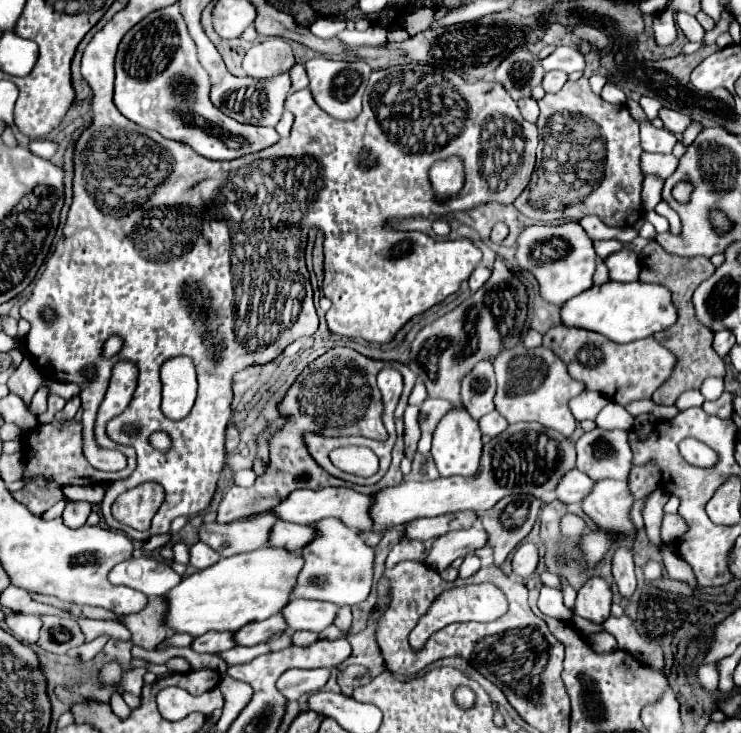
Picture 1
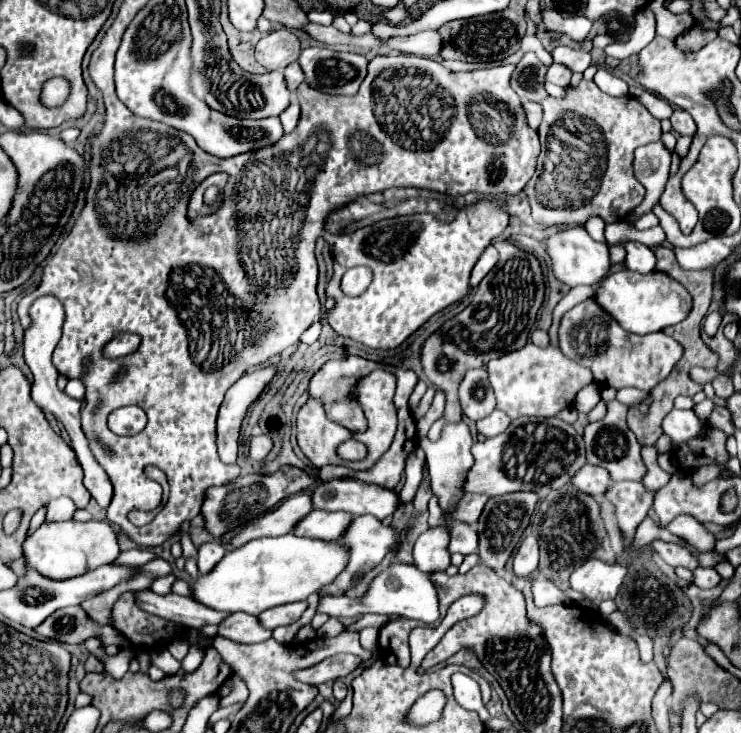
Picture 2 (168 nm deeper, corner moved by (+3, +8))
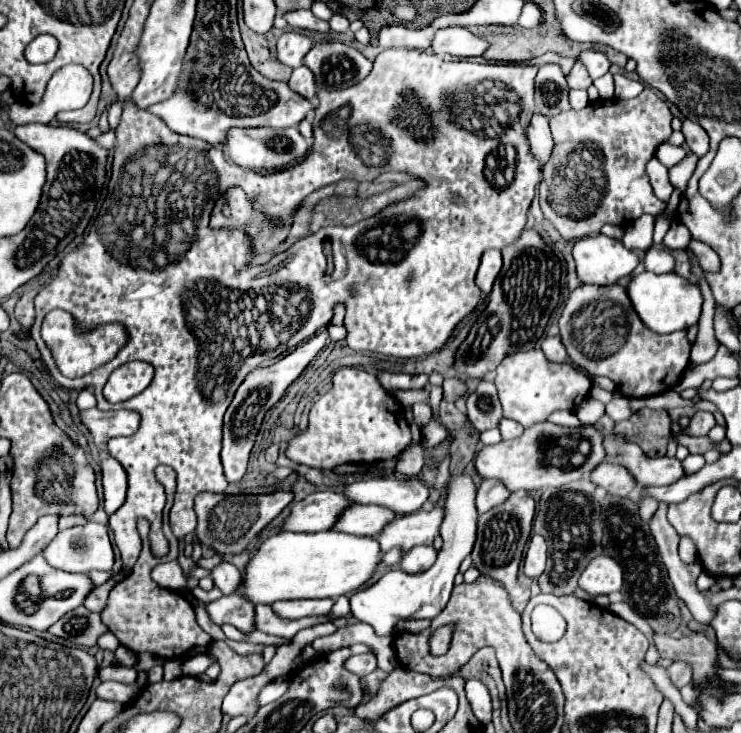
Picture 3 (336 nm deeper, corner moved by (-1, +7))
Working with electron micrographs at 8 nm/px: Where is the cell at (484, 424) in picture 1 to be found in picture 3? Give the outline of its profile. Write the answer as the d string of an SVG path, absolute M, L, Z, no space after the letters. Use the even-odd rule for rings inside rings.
M502 419L500 421L500 433L502 433L502 439L516 439L524 433L524 427L512 419Z

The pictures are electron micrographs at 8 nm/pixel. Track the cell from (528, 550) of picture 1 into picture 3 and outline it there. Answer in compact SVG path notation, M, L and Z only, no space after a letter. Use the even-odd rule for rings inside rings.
M534 535L530 539L530 547L524 559L524 573L530 579L536 579L538 575L544 573L546 567L546 541L542 535Z

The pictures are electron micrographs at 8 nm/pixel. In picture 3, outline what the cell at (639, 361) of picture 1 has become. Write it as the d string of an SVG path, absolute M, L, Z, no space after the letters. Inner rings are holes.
M622 285L576 287L560 317L560 339L574 363L592 375L612 379L618 385L620 395L628 399L650 397L674 389L690 363L690 341L686 331L668 335L648 331Z

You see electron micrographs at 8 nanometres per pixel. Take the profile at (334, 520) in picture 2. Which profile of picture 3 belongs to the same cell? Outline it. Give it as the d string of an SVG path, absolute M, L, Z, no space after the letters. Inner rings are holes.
M352 505L344 511L344 515L340 515L332 529L354 535L378 535L388 523L392 523L392 519L396 519L396 513L388 511L386 507Z

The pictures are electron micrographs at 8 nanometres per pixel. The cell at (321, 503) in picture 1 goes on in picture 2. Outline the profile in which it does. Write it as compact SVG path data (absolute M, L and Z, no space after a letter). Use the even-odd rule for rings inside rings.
M340 478L322 482L312 492L312 506L316 510L344 510L354 516L372 514L378 520L384 520L396 512L398 494L362 480Z

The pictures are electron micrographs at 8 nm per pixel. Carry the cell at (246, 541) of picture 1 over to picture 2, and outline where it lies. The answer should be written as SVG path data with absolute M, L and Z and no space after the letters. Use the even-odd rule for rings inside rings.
M300 492L286 498L276 510L266 512L256 522L248 522L232 540L232 548L240 548L242 544L262 538L262 536L282 536L288 534L298 520L302 520L312 510L310 492Z

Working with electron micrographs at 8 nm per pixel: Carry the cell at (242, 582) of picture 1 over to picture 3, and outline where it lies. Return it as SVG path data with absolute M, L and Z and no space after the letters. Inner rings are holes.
M340 531L290 533L268 537L250 559L240 593L252 603L274 603L282 599L322 599L340 597L360 589L370 581L382 559L380 543L374 537L348 535Z

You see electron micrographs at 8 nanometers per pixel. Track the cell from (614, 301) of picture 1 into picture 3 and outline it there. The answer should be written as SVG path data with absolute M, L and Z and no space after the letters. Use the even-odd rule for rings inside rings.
M644 271L642 275L636 275L628 283L628 295L632 299L632 305L644 325L656 333L672 333L672 331L682 331L698 323L700 311L702 311L702 293L700 287L690 283L688 279L676 275L676 273L666 273L666 275L656 275Z

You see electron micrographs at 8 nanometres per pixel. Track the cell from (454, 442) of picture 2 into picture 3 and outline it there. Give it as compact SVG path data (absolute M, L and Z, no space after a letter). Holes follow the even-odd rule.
M466 475L450 477L446 493L448 493L446 501L444 501L446 517L440 527L444 545L442 545L442 551L438 553L438 559L432 565L432 569L418 573L418 575L408 575L400 569L388 571L386 575L382 575L380 581L376 581L374 585L370 585L366 589L356 591L350 597L352 615L358 621L372 625L378 635L390 635L392 629L396 627L396 623L402 619L434 619L446 607L446 603L450 599L450 593L454 587L454 577L460 569L460 563L472 553L472 547L474 547L478 511L474 505L476 485L474 485L472 477L466 477Z

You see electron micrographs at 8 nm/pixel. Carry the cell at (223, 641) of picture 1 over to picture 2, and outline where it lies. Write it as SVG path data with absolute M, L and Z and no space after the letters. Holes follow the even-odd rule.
M236 612L218 624L218 636L224 636L224 638L228 638L232 642L240 642L240 644L254 644L254 642L268 640L272 636L272 632L264 630L258 624L256 616Z

